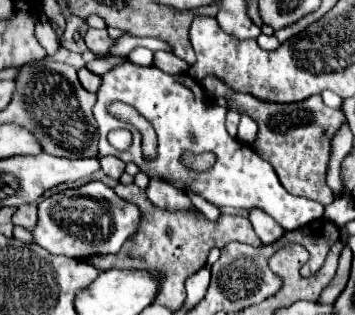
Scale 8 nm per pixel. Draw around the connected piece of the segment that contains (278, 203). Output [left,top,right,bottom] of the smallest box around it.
[94,60,322,230]

